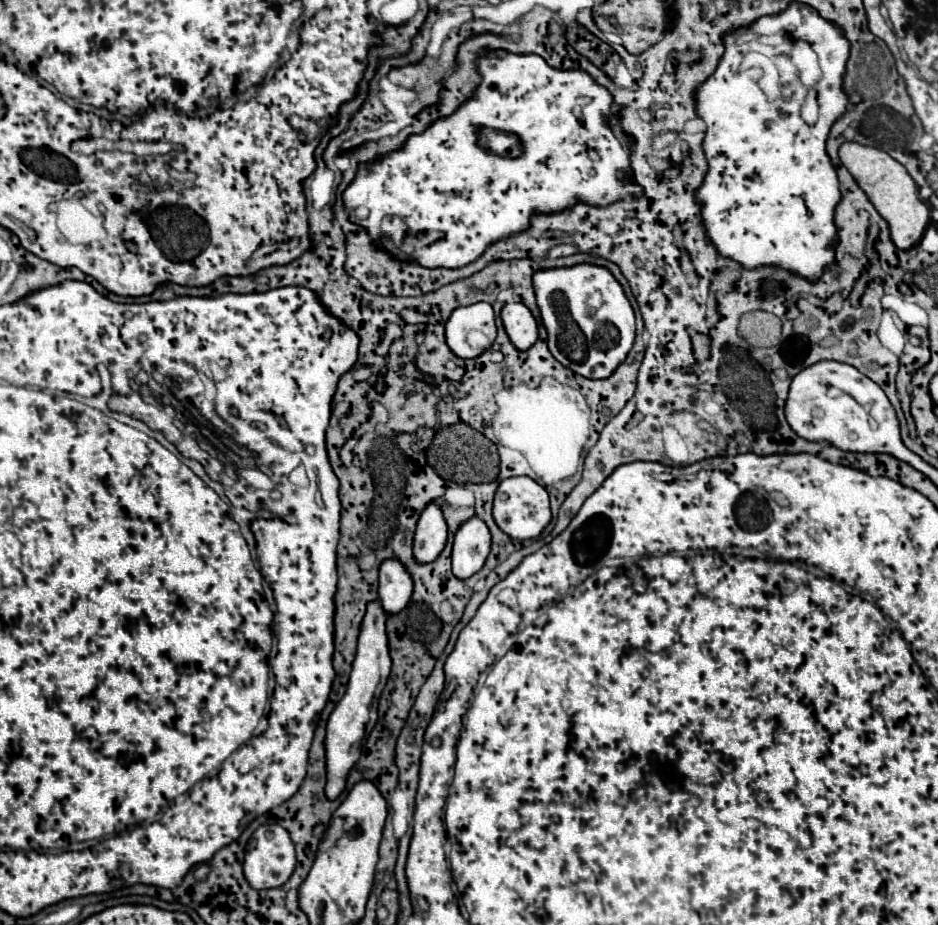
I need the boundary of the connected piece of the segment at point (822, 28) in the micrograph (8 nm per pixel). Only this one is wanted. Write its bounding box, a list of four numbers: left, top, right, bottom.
[694,3,850,283]

